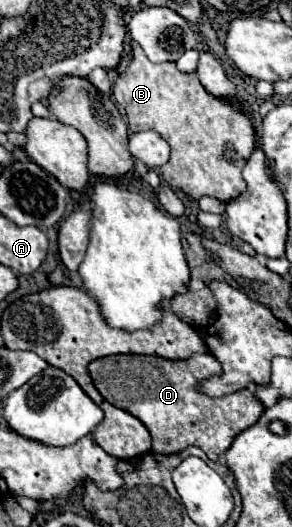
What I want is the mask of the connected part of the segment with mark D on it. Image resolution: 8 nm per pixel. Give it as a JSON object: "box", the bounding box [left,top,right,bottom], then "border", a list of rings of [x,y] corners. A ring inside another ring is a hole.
{"box":[89,354,265,460],"border":[[[117,354],[93,360],[89,364],[89,374],[107,402],[127,410],[147,426],[155,454],[177,454],[187,446],[199,446],[211,460],[217,460],[233,444],[235,436],[253,426],[265,410],[249,390],[239,390],[221,398],[201,394],[195,388],[199,380],[209,374],[221,374],[221,366],[217,366],[209,354],[191,354],[183,360]]]}

